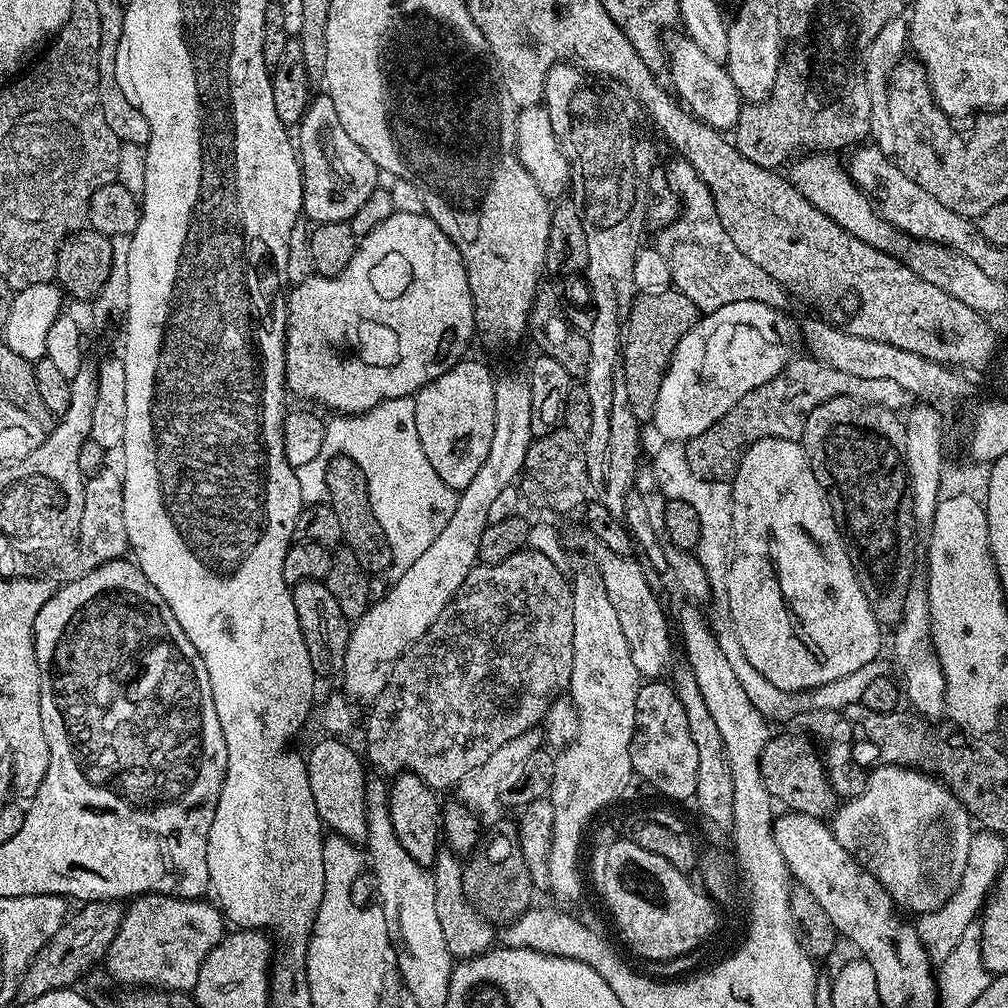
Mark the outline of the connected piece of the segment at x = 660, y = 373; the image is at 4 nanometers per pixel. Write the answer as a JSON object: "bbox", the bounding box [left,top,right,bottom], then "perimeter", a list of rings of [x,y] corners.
{"bbox":[622,290,698,422],"perimeter":[[[669,290],[662,294],[637,295],[622,329],[622,379],[628,409],[638,422],[651,421],[652,411],[668,364],[682,337],[695,326],[698,310],[686,294]]]}

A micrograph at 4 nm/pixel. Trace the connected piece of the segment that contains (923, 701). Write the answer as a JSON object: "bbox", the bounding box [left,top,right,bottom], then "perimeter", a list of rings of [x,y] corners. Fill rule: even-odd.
{"bbox":[892,583,945,718],"perimeter":[[[913,583],[911,590],[906,598],[906,606],[904,613],[900,616],[900,623],[895,625],[894,632],[896,637],[893,638],[892,644],[896,647],[895,663],[898,665],[898,672],[904,675],[902,679],[902,692],[908,700],[913,704],[911,707],[915,709],[920,716],[925,718],[934,718],[945,711],[944,706],[944,675],[942,674],[942,666],[935,656],[935,651],[932,646],[932,627],[930,626],[930,606],[928,605],[928,590],[923,583]]]}

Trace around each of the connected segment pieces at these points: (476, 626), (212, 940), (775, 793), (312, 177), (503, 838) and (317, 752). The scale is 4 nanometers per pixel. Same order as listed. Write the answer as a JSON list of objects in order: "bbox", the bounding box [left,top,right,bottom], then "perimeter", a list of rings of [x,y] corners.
[{"bbox":[367,550,574,790],"perimeter":[[[521,550],[497,564],[477,563],[476,567],[470,570],[470,574],[466,574],[466,582],[462,582],[452,601],[442,610],[442,614],[438,614],[426,634],[422,634],[422,638],[418,638],[414,646],[410,646],[400,655],[400,659],[392,665],[392,673],[382,689],[382,694],[378,694],[376,699],[371,701],[369,708],[372,709],[368,712],[367,759],[370,764],[372,759],[372,764],[378,771],[385,772],[380,774],[391,778],[402,772],[413,772],[431,788],[443,790],[451,784],[453,787],[459,785],[463,776],[470,774],[470,770],[482,766],[482,762],[486,762],[486,758],[490,758],[494,750],[506,746],[510,738],[518,738],[518,734],[533,731],[537,727],[536,723],[539,725],[545,719],[553,701],[568,692],[570,674],[574,666],[574,598],[569,577],[564,577],[560,569],[561,565],[551,561],[545,554]]]},{"bbox":[106,894,226,993],"perimeter":[[[151,894],[135,897],[124,908],[118,934],[110,942],[106,957],[108,975],[127,986],[191,993],[198,982],[198,970],[206,962],[206,954],[218,946],[226,931],[224,913],[215,903],[206,901]]]},{"bbox":[760,735,838,818],"perimeter":[[[773,735],[761,752],[760,768],[762,780],[773,801],[780,800],[785,809],[801,812],[807,816],[828,818],[838,807],[838,797],[828,780],[828,772],[821,753],[816,753],[813,741],[807,735]]]},{"bbox":[298,94,382,225],"perimeter":[[[327,94],[311,97],[308,109],[304,111],[298,131],[298,155],[300,168],[304,171],[303,215],[312,219],[313,225],[342,224],[351,221],[352,215],[374,194],[381,183],[382,173],[376,163],[362,150],[362,146],[350,139],[350,134],[342,130],[334,102]]]},{"bbox":[462,819,534,926],"perimeter":[[[515,819],[500,820],[489,832],[487,829],[486,835],[468,859],[462,874],[462,890],[474,910],[478,910],[478,914],[491,920],[493,925],[503,926],[511,924],[523,912],[533,907],[534,885],[530,870],[522,858]]]},{"bbox":[306,738,368,842],"perimeter":[[[324,738],[306,752],[310,794],[314,794],[314,806],[325,829],[351,842],[364,842],[368,838],[368,807],[364,797],[365,761],[340,738]]]}]

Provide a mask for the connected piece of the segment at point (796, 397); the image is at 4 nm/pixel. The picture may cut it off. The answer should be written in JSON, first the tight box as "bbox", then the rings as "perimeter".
{"bbox":[684,359,906,481],"perimeter":[[[789,359],[788,364],[777,376],[770,378],[762,386],[750,390],[750,394],[746,394],[742,398],[742,402],[733,406],[717,424],[710,426],[710,430],[706,430],[701,436],[695,436],[693,440],[684,444],[686,461],[698,478],[731,481],[740,465],[742,450],[747,448],[748,445],[758,442],[764,436],[766,438],[799,440],[806,426],[806,418],[810,418],[812,411],[818,406],[822,406],[822,402],[830,402],[830,398],[845,396],[846,398],[860,400],[863,404],[873,404],[893,410],[900,410],[904,400],[906,401],[906,393],[902,390],[902,386],[898,386],[898,382],[890,382],[890,378],[854,378],[854,374],[842,374],[842,370],[834,370],[817,360],[803,359]]]}

